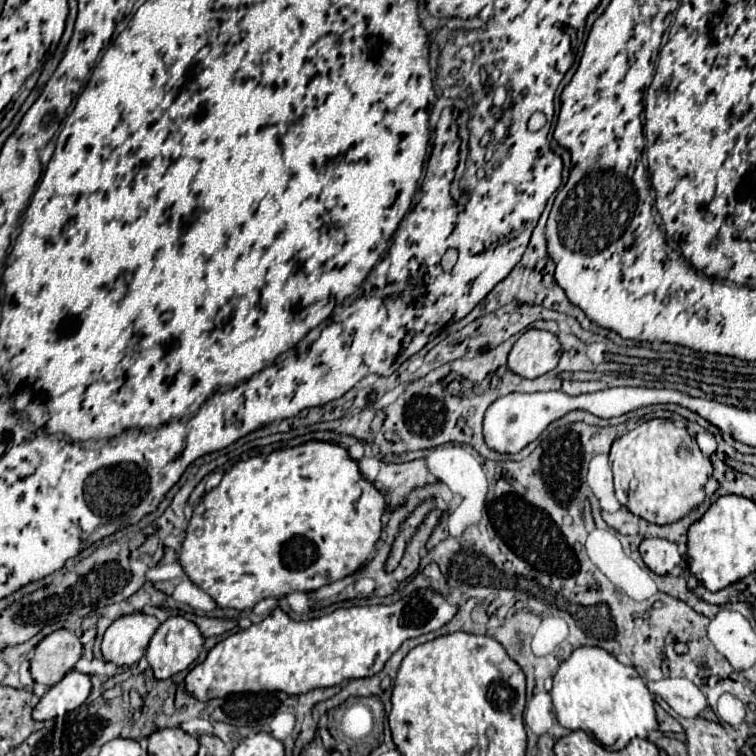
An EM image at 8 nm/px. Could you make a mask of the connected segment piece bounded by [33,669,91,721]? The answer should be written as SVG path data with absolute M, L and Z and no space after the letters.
M71 669L57 685L53 685L33 709L35 721L55 719L57 715L65 715L77 709L91 693L91 679L89 675Z

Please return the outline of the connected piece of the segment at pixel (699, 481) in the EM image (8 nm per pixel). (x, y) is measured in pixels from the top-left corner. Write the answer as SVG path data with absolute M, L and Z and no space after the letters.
M667 419L645 421L615 439L609 461L613 467L617 501L633 515L655 525L675 523L701 505L705 499L705 483L713 471L709 457L699 451L695 437Z

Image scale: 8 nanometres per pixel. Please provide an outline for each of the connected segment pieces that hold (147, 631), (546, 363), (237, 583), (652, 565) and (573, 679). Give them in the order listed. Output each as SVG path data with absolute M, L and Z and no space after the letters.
M131 613L115 619L105 631L101 651L105 661L115 665L133 665L137 663L149 645L149 639L161 623L155 615Z
M527 329L509 353L509 369L525 379L537 379L559 363L561 343L549 331Z
M311 439L311 441L307 441L303 445L297 445L297 447L287 447L287 449L273 451L267 457L258 454L251 459L239 461L229 473L225 473L221 483L213 491L205 493L203 501L193 509L193 517L189 521L189 527L187 527L187 537L185 537L183 547L179 551L179 563L183 565L189 579L195 585L199 585L205 593L209 593L219 607L231 607L231 609L237 609L237 611L253 609L261 599L267 599L267 597L277 597L279 599L279 597L295 593L295 591L315 591L315 589L319 589L323 585L329 585L333 581L341 581L343 577L353 575L357 569L361 569L369 561L369 557L375 549L375 543L381 537L381 531L383 531L383 521L381 519L383 519L385 507L387 507L385 495L359 471L357 461L353 461L349 457L347 449L343 449L341 445L331 443L331 441Z
M645 537L639 545L639 553L643 563L657 575L667 575L681 561L677 545L659 537Z
M579 647L559 665L553 677L551 699L559 725L571 731L581 729L591 733L605 747L611 747L617 739L645 739L653 729L657 729L653 697L641 675L635 667L619 663L601 647Z

